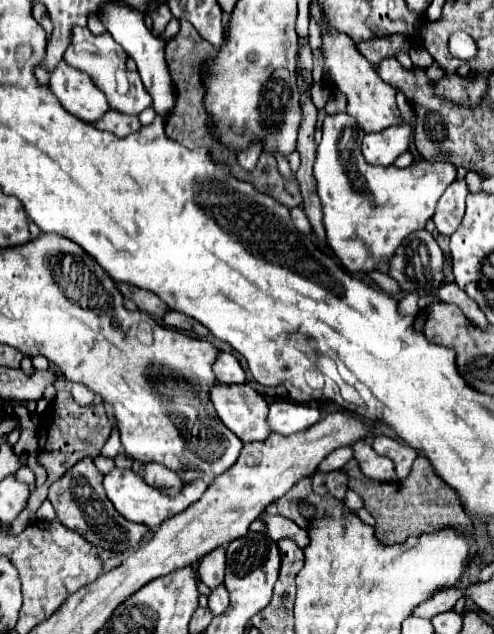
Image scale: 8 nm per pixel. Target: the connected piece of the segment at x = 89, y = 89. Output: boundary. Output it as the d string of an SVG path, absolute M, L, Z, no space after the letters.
M63 60L51 72L49 86L61 106L79 120L97 122L107 110L111 110L105 94L95 86L95 82L85 72L71 68Z

